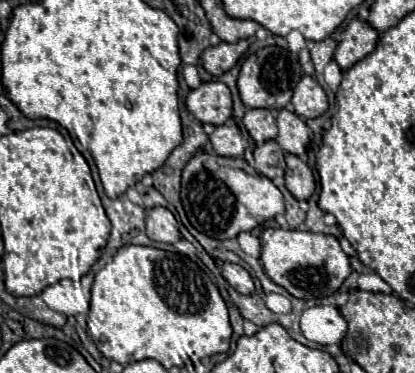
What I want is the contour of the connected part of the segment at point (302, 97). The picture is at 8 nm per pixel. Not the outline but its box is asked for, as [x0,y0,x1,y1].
[292,74,328,118]

